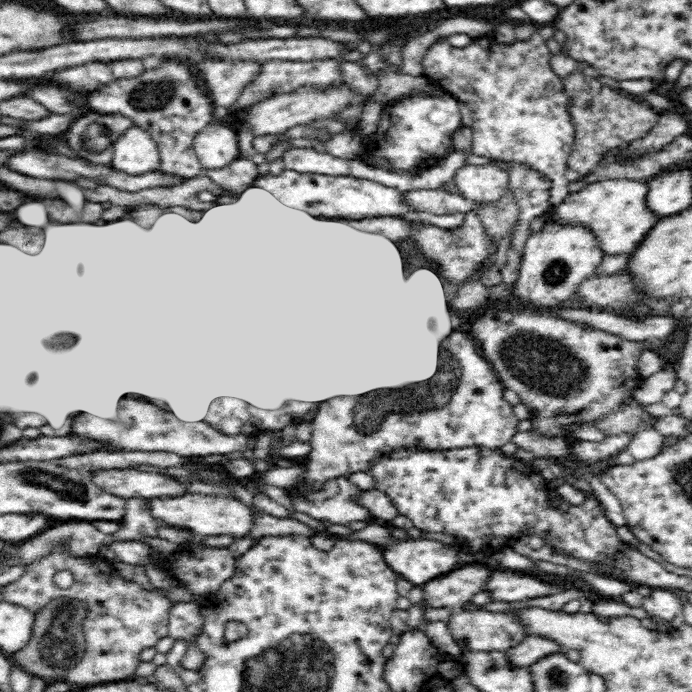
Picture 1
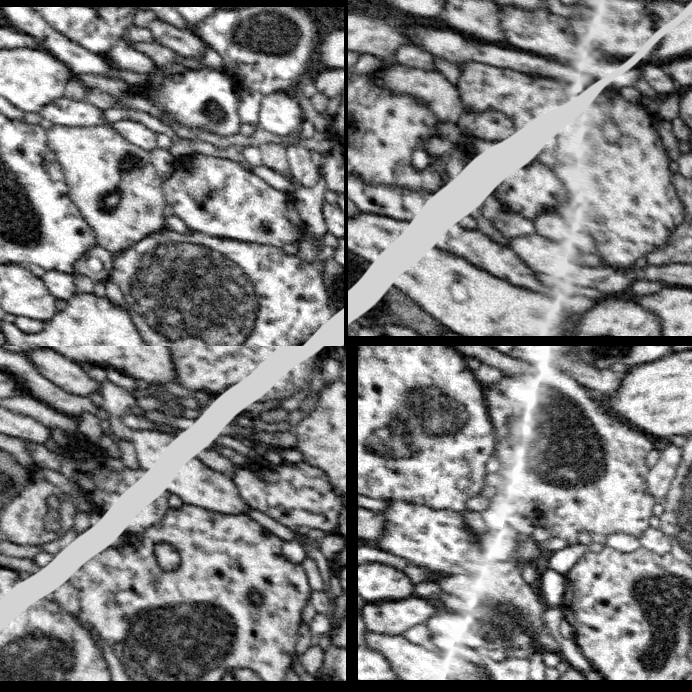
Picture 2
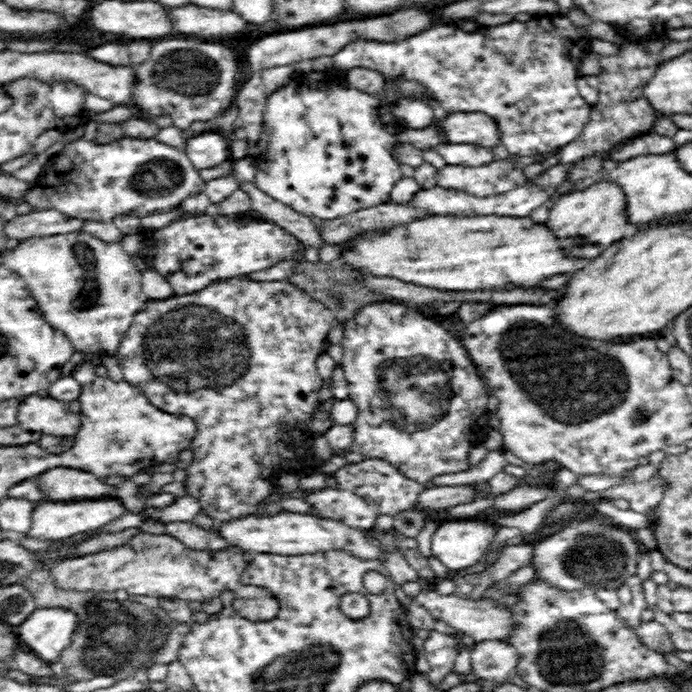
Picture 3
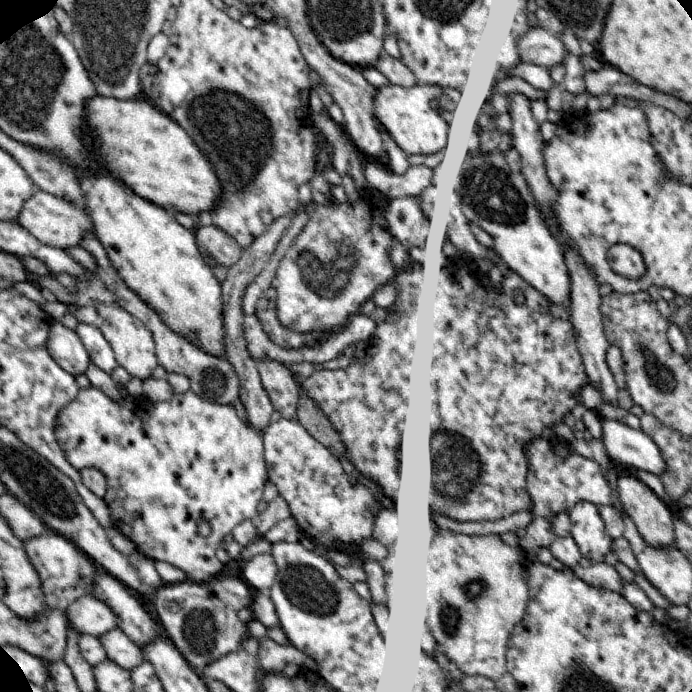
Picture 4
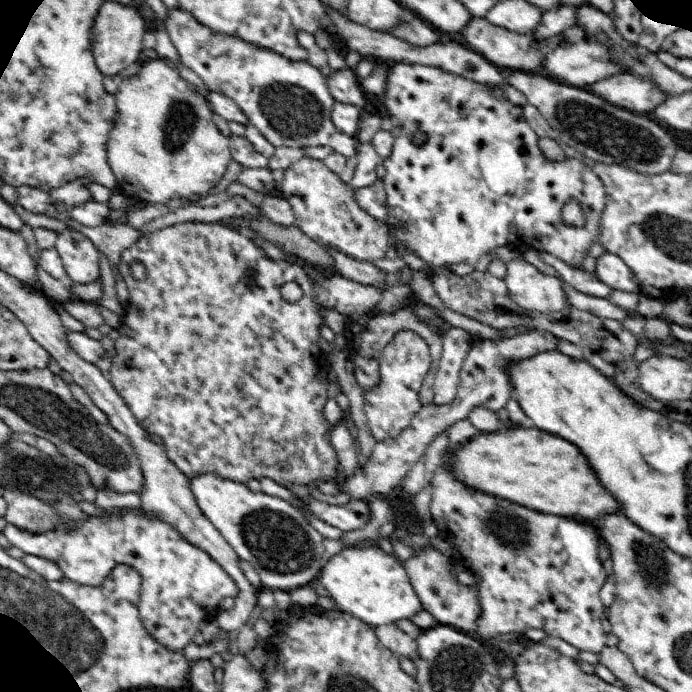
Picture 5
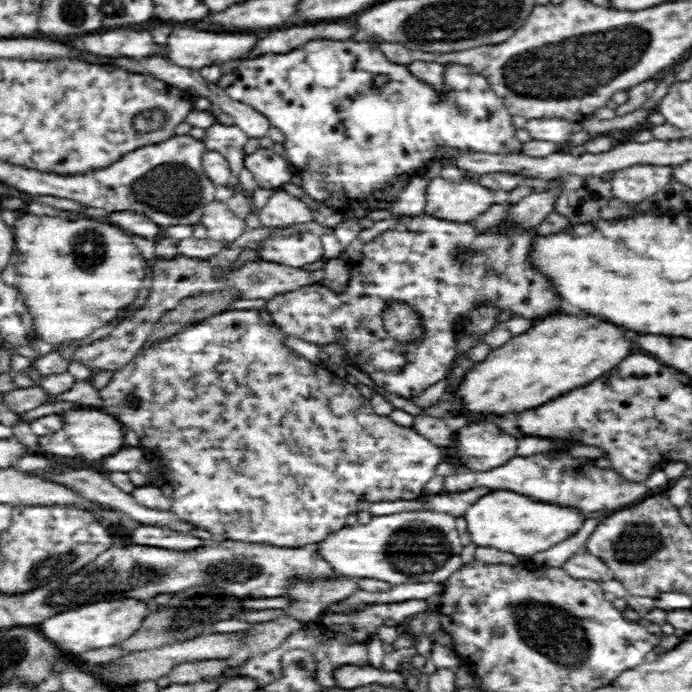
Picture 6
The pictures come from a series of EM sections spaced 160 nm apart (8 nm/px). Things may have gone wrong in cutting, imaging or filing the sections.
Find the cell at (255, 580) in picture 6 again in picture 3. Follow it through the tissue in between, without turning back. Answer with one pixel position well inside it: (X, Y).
(157, 565)

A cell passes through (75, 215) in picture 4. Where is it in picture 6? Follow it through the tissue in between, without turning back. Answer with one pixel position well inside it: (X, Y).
(636, 184)

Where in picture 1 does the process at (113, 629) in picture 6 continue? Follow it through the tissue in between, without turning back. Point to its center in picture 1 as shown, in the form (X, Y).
(11, 626)

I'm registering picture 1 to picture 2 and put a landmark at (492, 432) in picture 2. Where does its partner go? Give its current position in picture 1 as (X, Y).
(484, 371)

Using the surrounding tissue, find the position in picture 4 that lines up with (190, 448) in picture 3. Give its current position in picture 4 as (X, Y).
(530, 412)

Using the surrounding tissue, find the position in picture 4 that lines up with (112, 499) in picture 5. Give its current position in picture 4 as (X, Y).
(640, 274)

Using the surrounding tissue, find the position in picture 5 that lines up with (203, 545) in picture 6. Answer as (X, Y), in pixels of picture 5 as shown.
(115, 429)

